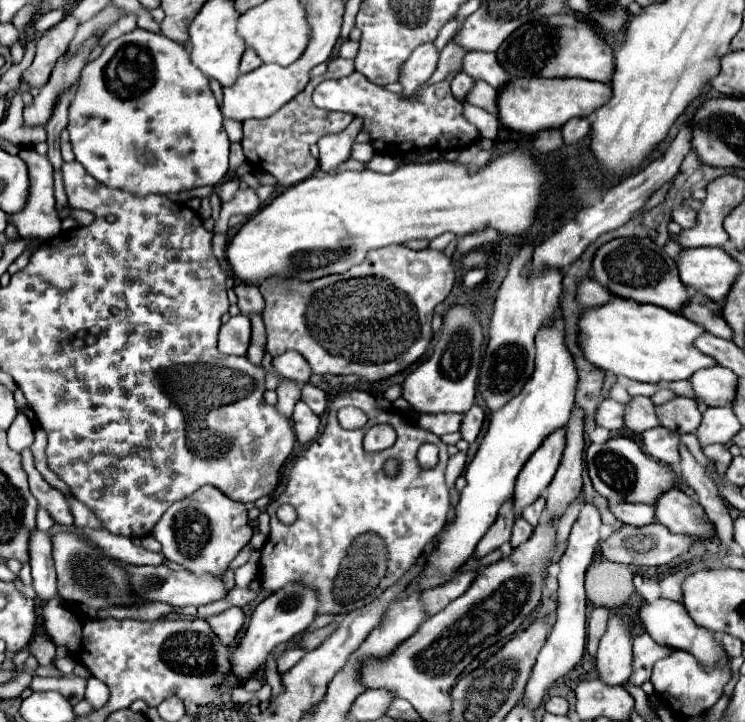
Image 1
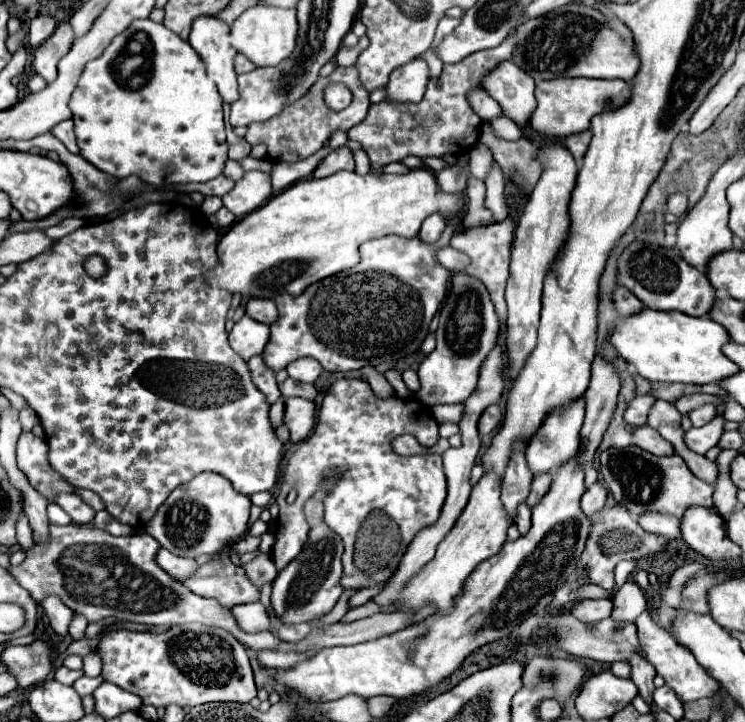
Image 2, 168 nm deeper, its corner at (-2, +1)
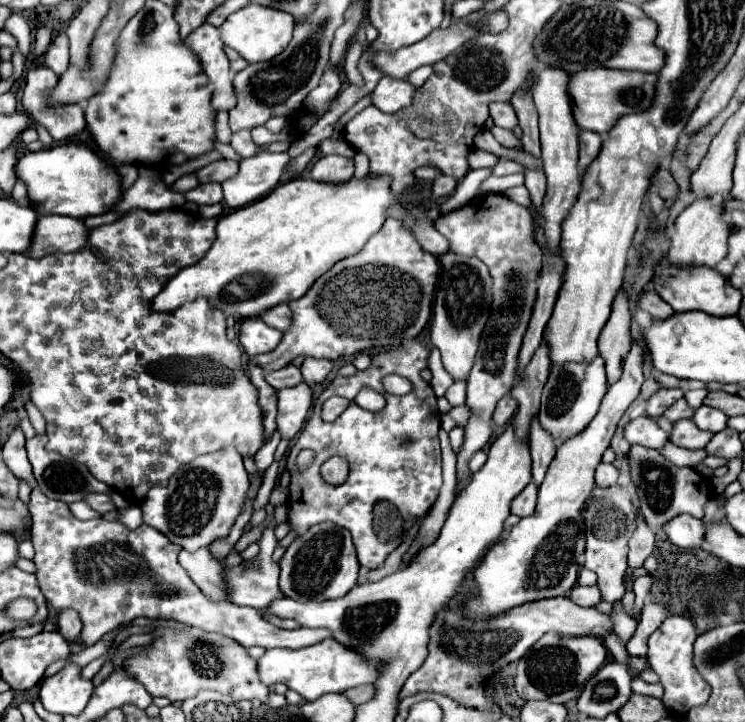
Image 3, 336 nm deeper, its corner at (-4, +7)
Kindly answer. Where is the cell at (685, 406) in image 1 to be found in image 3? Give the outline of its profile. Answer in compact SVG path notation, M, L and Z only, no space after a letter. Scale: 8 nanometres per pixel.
M699 407L693 421L697 423L699 429L703 431L711 431L711 433L719 433L727 427L727 415L721 413L719 409L711 409L711 407Z

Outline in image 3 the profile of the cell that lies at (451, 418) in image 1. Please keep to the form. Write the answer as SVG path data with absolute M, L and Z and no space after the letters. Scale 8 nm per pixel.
M455 381L451 387L449 387L449 391L447 391L447 399L449 399L449 403L455 407L455 405L463 405L465 403L465 389L467 389L467 383L465 381Z

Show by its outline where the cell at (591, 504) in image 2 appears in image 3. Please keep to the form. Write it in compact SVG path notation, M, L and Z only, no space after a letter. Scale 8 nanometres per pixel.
M599 463L597 471L595 471L595 483L597 483L599 487L617 483L617 469L615 469L611 463Z

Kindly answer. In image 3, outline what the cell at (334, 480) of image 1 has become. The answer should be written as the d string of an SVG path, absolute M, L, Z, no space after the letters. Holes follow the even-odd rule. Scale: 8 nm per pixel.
M419 337L405 339L395 349L375 353L369 369L357 371L353 377L335 377L319 396L305 427L299 433L297 443L293 445L287 457L287 469L291 471L291 493L287 501L289 523L297 535L305 533L315 523L333 521L335 525L351 531L361 567L377 569L383 565L385 557L403 541L413 521L417 517L423 517L431 509L439 495L443 479L441 447L437 437L441 427L441 415L431 385L421 379L421 371L427 367L427 359L429 347ZM389 373L397 373L411 379L413 391L403 397L389 395L381 383L381 379ZM365 385L387 399L385 409L371 413L357 405L357 421L351 421L349 405L335 423L325 423L321 419L321 408L328 398L341 395L353 401L353 397ZM303 449L315 451L315 459L307 469L297 469L295 459ZM413 449L421 449L421 455L415 455ZM333 455L339 455L349 463L349 477L337 487L327 485L319 471L321 463ZM295 483L299 483L299 487L295 487Z

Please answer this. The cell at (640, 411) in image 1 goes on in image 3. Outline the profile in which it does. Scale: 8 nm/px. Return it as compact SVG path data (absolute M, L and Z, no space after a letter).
M679 399L675 405L671 405L671 409L667 409L667 411L663 413L663 417L667 417L671 423L675 423L675 421L679 421L679 419L691 419L693 415L695 415L695 411L687 405L685 399Z

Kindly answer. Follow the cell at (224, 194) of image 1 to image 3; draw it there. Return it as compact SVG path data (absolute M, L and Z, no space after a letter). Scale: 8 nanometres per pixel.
M219 159L219 161L213 161L209 163L207 167L199 169L197 177L201 183L209 183L209 181L225 181L227 177L233 177L239 169L239 163L237 161L229 161L229 159Z

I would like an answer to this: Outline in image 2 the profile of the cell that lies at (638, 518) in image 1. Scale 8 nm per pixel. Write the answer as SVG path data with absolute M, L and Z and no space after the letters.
M643 513L639 515L639 525L665 539L675 539L679 535L679 519L667 513Z

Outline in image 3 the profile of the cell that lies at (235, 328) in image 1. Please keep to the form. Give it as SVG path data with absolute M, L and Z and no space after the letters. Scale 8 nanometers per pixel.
M259 317L255 319L247 319L241 323L241 329L239 329L239 339L241 339L241 345L245 347L245 351L253 357L253 355L259 355L259 353L269 353L273 351L279 341L281 341L283 333L279 333L277 329L271 329L269 325L265 325Z

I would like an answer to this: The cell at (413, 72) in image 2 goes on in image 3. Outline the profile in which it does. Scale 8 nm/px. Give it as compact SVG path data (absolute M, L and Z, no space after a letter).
M381 77L377 87L371 91L371 103L383 113L397 113L411 103L415 87L407 81L391 81L391 77Z

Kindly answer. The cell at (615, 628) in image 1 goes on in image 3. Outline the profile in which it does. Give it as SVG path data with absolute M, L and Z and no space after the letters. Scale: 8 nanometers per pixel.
M641 511L637 513L637 529L629 541L629 569L635 571L637 567L643 567L643 561L653 553L655 549L655 533L647 527Z

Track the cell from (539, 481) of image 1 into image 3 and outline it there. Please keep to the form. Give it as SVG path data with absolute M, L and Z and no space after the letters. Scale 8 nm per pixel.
M597 355L595 361L591 363L553 365L543 389L539 421L543 429L553 433L555 443L561 445L565 439L573 437L575 433L581 433L589 425L591 417L595 417L595 413L599 411L599 405L605 393L607 393L607 373L605 373L605 361L601 355Z

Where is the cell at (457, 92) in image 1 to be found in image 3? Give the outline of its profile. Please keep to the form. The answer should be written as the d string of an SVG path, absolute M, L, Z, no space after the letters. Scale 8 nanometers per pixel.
M491 103L491 119L497 127L503 129L513 129L517 127L517 115L515 109L511 105L503 105L503 103Z

